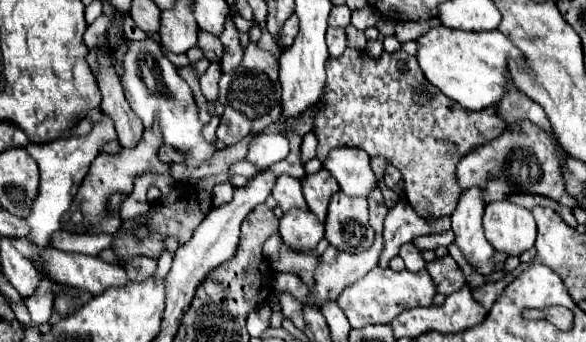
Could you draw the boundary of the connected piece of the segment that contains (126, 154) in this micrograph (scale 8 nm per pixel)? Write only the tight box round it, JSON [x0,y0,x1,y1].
[73,122,171,234]

